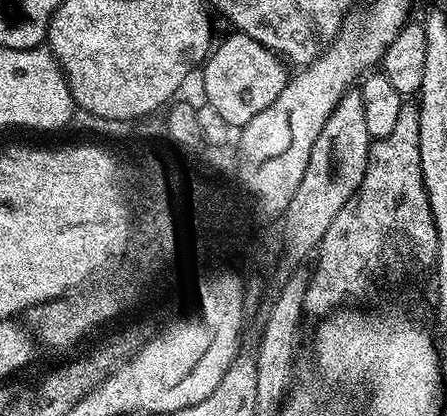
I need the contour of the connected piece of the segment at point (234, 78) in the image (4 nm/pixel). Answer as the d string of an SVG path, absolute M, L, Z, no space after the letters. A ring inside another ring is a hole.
M233 31L231 35L226 37L221 44L219 41L213 47L208 59L202 65L205 96L203 99L226 122L243 126L246 122L250 122L250 118L254 118L254 114L259 114L261 110L266 110L266 106L270 106L270 102L274 102L274 98L278 98L278 94L282 94L282 90L288 85L290 72L287 72L289 69L281 57L277 56L275 52L272 52L266 46L254 42L254 38L237 31Z

